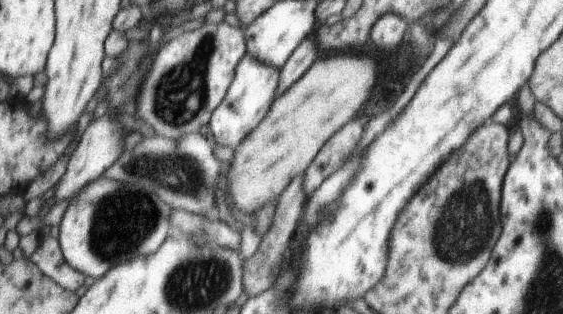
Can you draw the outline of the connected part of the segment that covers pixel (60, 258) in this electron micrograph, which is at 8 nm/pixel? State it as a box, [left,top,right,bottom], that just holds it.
[30,236,86,291]

